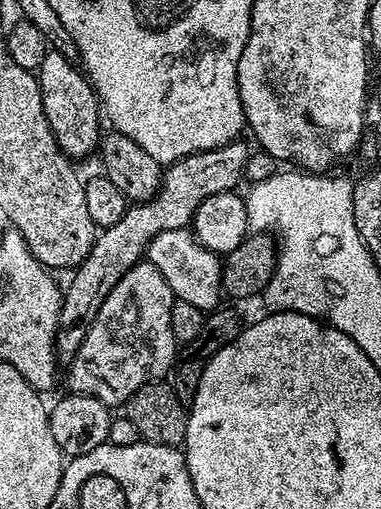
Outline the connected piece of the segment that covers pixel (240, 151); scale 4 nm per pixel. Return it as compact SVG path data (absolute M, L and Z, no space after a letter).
M244 139L232 140L218 148L206 152L196 152L184 156L168 165L161 173L161 189L149 200L134 203L115 222L115 226L100 229L83 262L72 273L73 276L63 288L59 322L57 323L57 358L61 362L72 362L79 346L83 346L83 338L87 338L87 330L91 330L91 322L95 322L95 314L99 314L99 306L107 302L107 294L115 290L115 282L127 274L135 265L142 263L146 255L149 240L155 234L167 230L189 228L193 223L195 210L211 194L223 194L234 191L249 164L249 148Z

